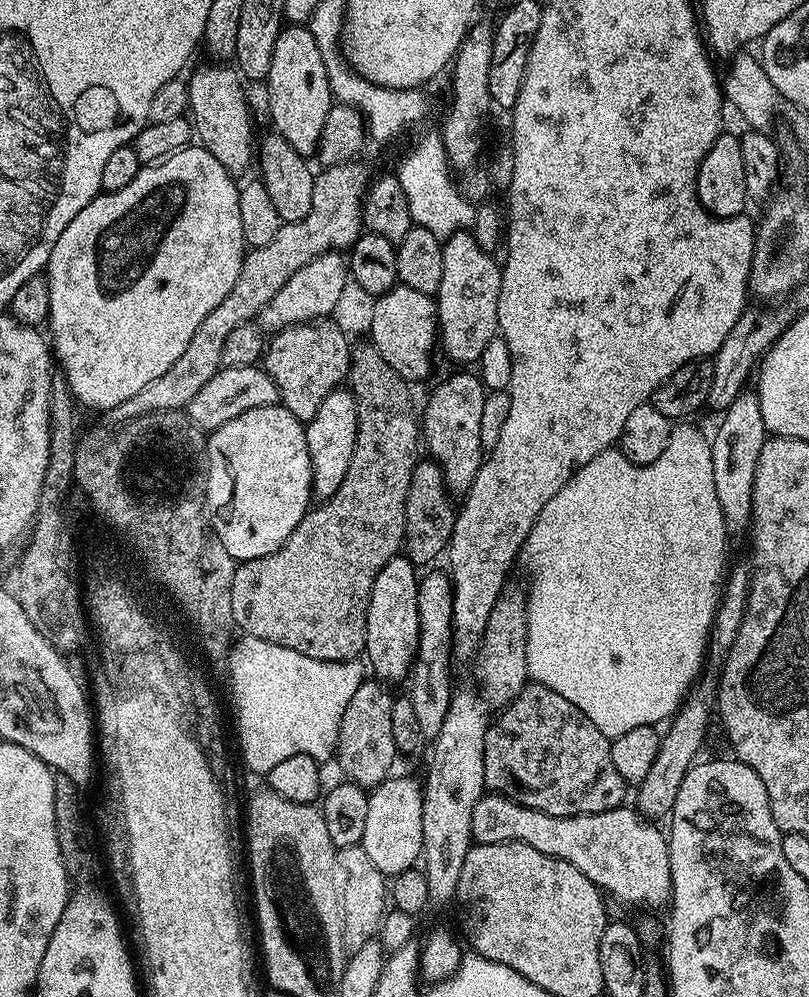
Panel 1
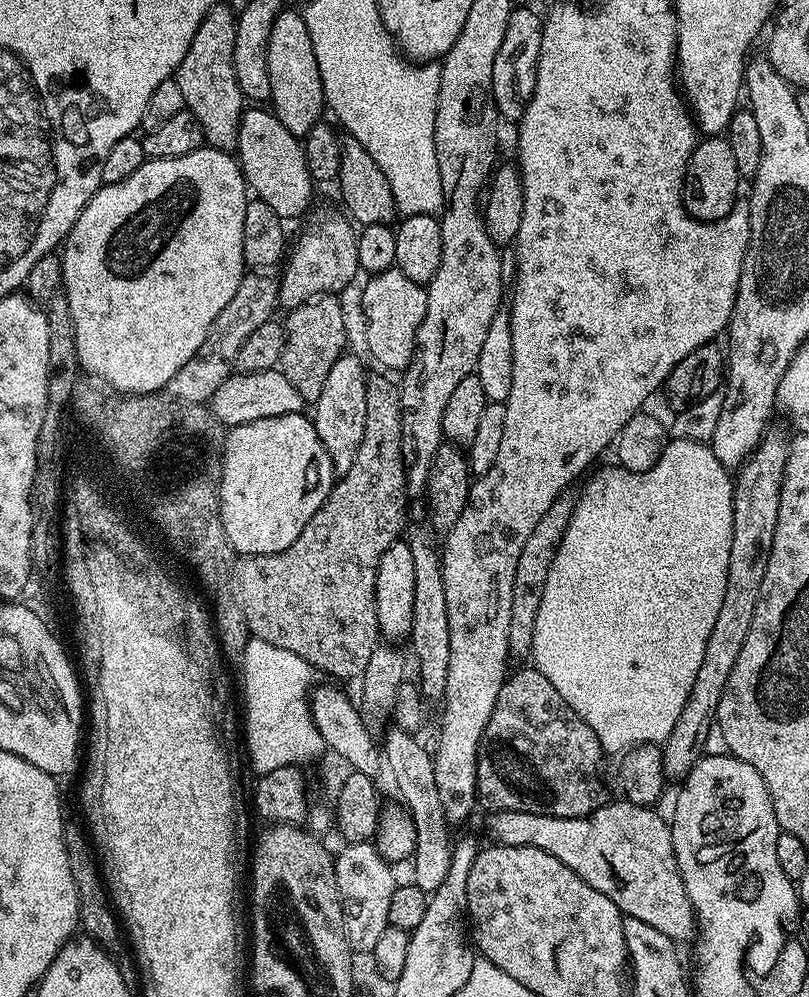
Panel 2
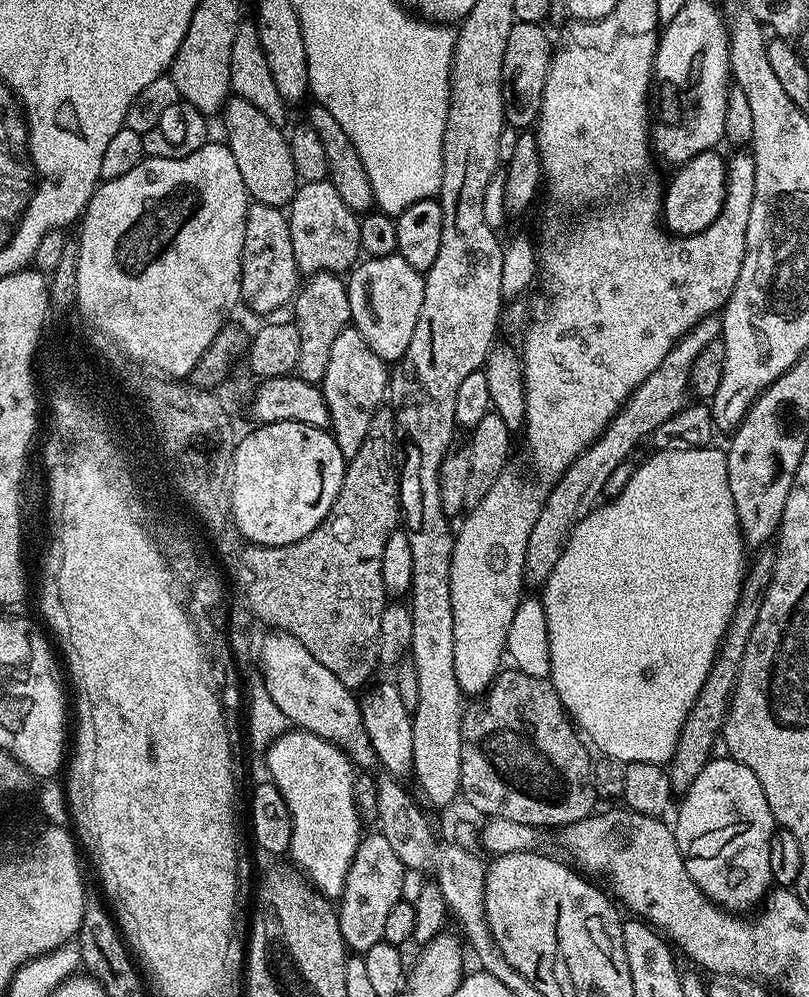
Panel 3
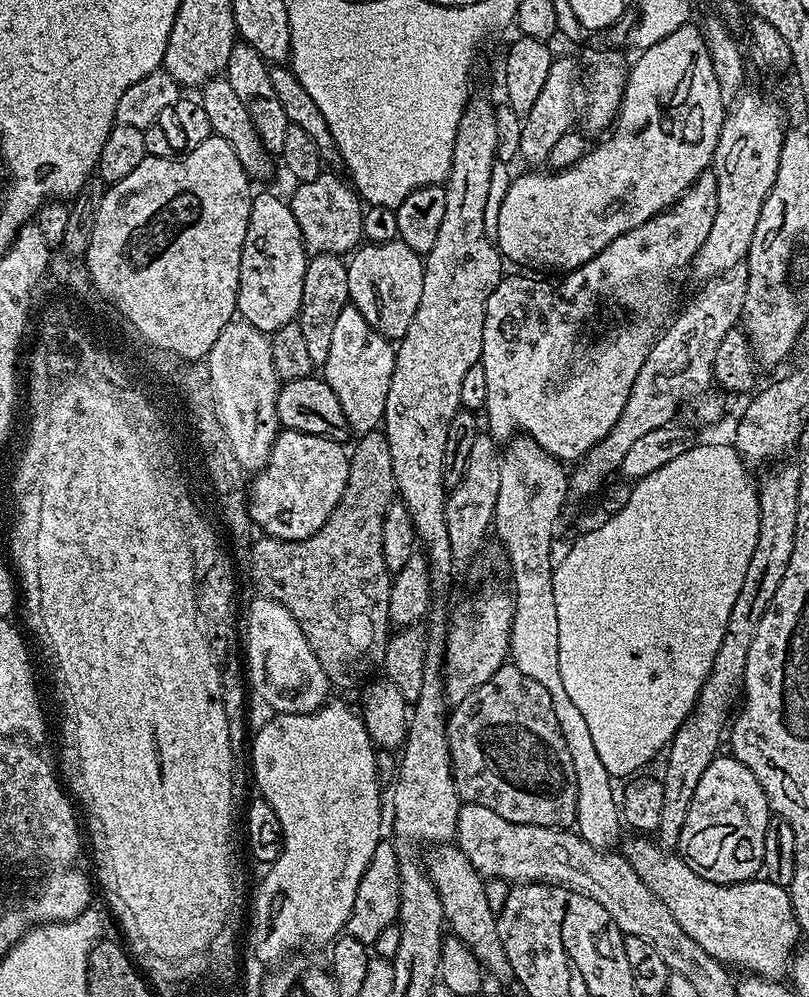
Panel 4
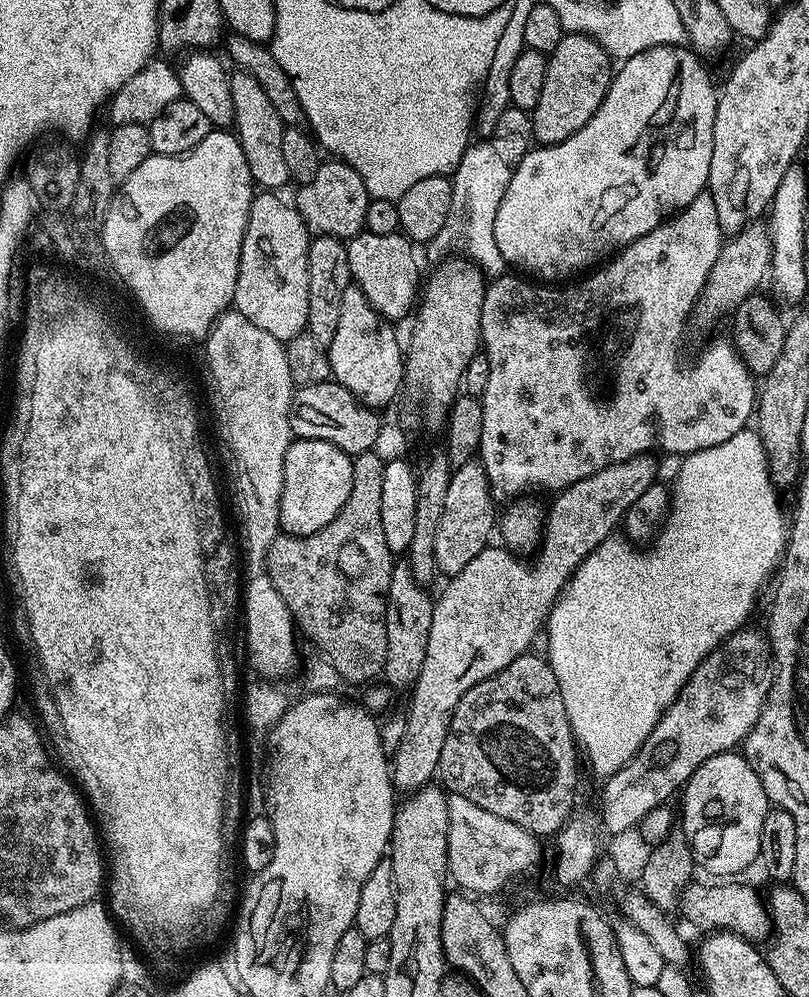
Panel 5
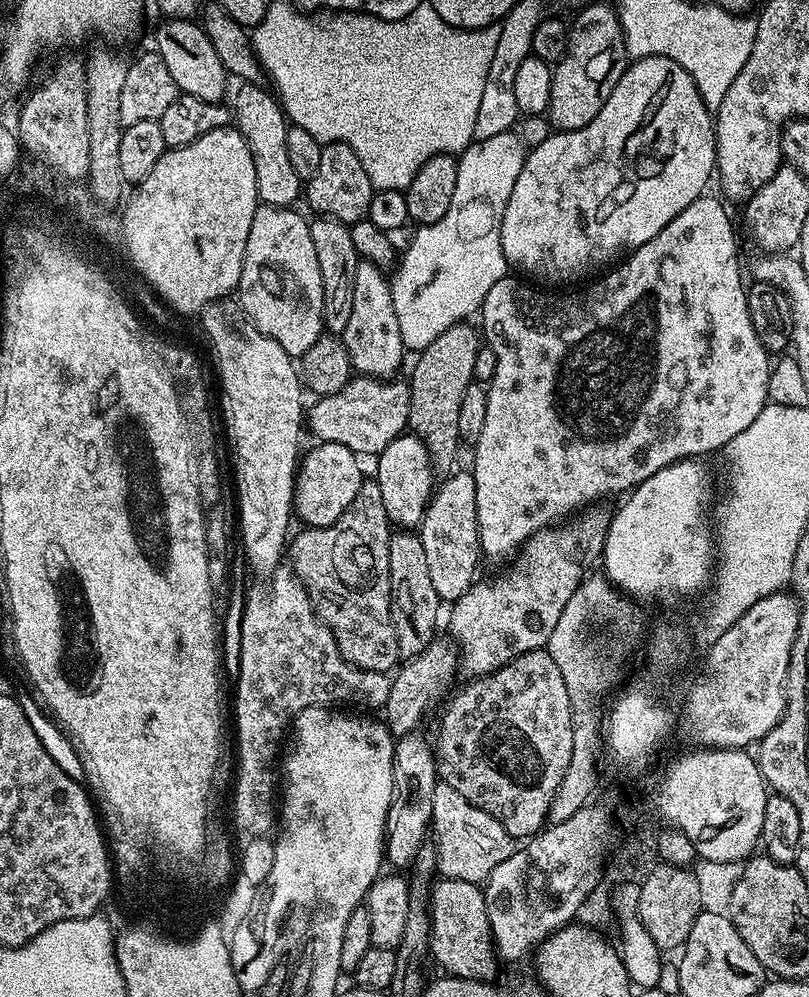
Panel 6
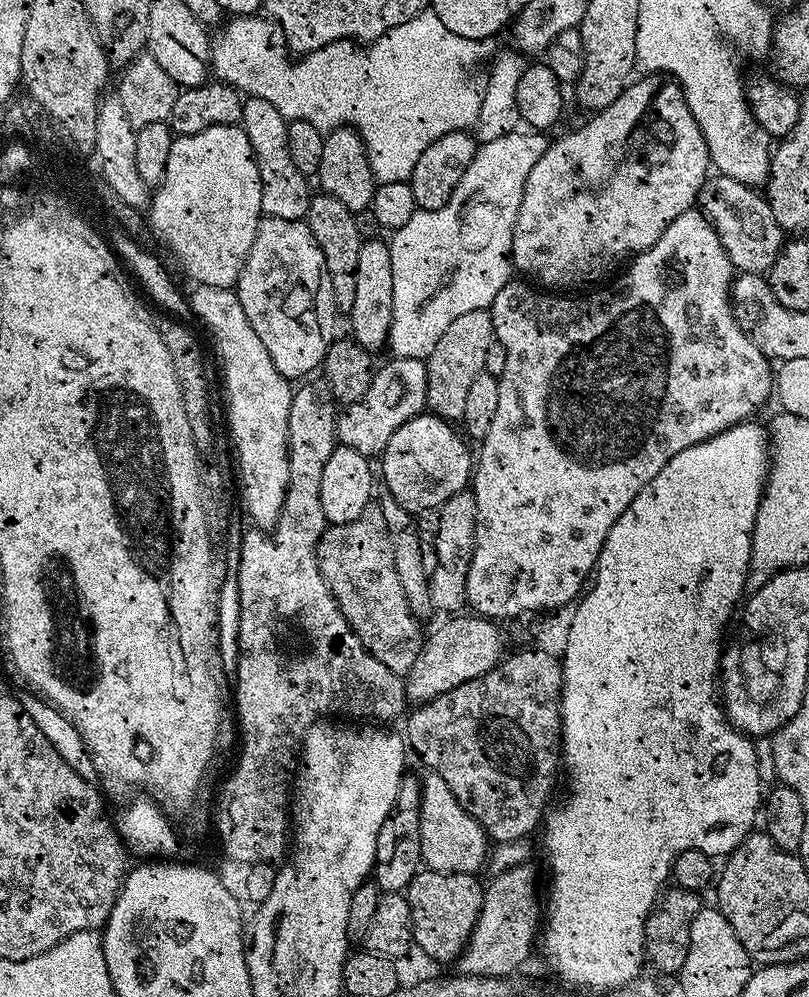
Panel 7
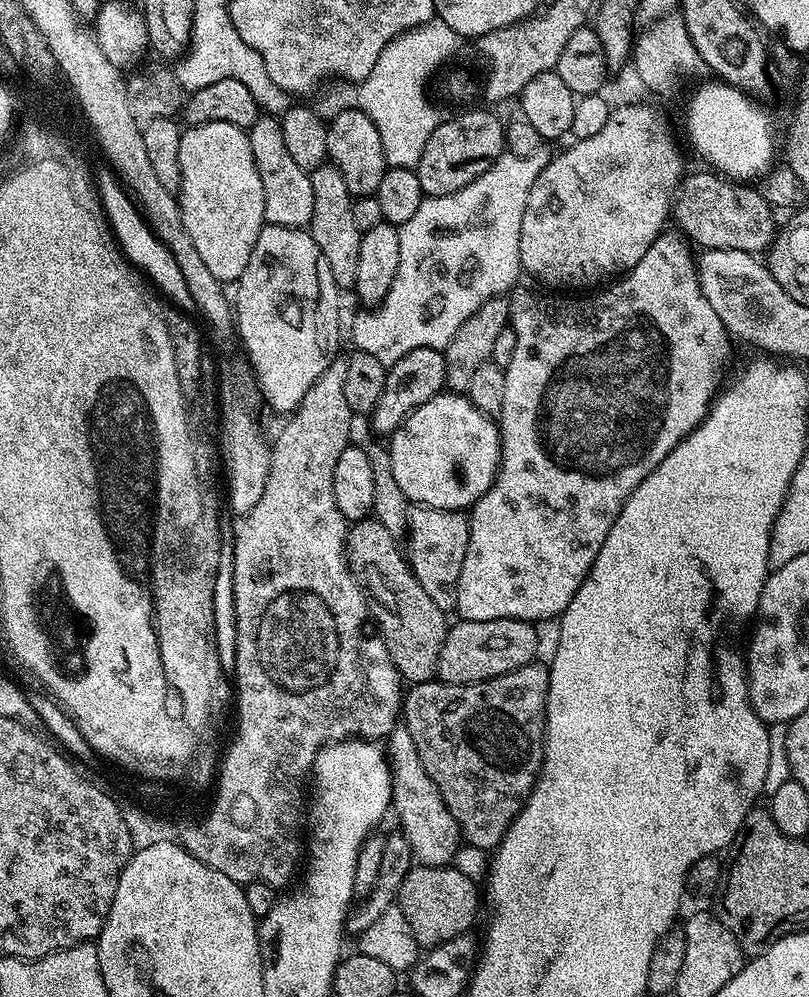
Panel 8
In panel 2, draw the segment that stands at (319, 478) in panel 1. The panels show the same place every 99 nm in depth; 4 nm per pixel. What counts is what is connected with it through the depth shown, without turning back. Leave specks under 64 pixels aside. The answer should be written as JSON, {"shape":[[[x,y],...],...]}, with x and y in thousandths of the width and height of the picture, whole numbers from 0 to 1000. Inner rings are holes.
{"shape":[[[426,355],[418,359],[418,363],[413,363],[413,367],[408,367],[408,375],[403,375],[403,387],[398,387],[398,395],[393,395],[393,399],[388,402],[391,414],[384,414],[383,420],[386,426],[393,431],[393,439],[398,439],[398,447],[403,447],[403,455],[408,455],[408,463],[413,467],[417,478],[424,479],[433,471],[433,467],[438,467],[438,459],[443,455],[443,447],[447,447],[447,435],[452,431],[452,391],[455,390],[456,370],[450,370],[450,365],[440,357]]]}

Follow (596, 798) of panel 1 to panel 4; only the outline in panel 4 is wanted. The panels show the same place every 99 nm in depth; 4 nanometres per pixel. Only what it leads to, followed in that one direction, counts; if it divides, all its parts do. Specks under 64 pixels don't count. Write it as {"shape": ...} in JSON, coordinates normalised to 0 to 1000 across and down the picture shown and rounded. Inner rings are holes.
{"shape":[[[625,664],[609,676],[604,682],[596,684],[583,693],[570,706],[557,711],[554,719],[554,747],[556,748],[556,764],[564,785],[564,795],[575,806],[601,808],[601,812],[611,812],[625,824],[640,824],[655,828],[675,828],[676,830],[706,831],[712,824],[712,809],[714,808],[714,787],[710,776],[708,763],[705,761],[705,752],[700,752],[700,740],[695,740],[695,732],[690,732],[690,720],[685,720],[685,704],[680,704],[680,696],[660,680],[650,680],[645,672],[640,672],[632,664]]]}

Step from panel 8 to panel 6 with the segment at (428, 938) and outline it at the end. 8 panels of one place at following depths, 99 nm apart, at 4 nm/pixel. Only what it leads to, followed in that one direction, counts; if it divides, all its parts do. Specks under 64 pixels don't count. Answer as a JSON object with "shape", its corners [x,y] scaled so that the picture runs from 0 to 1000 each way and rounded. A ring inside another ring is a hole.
{"shape":[[[540,882],[527,899],[532,941],[529,954],[556,979],[572,983],[607,984],[613,975],[616,960],[608,946],[606,921],[601,913],[595,888],[565,883]]]}

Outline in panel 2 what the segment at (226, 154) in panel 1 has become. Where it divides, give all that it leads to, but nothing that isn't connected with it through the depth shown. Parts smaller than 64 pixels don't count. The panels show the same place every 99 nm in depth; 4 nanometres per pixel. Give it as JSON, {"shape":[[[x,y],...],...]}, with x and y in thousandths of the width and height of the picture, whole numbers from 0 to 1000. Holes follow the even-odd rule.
{"shape":[[[268,2],[255,10],[230,58],[218,67],[216,82],[225,90],[227,107],[250,126],[253,141],[263,148],[290,149],[294,126],[304,107],[304,98],[289,78],[289,34],[292,33],[293,13],[279,2]]]}

